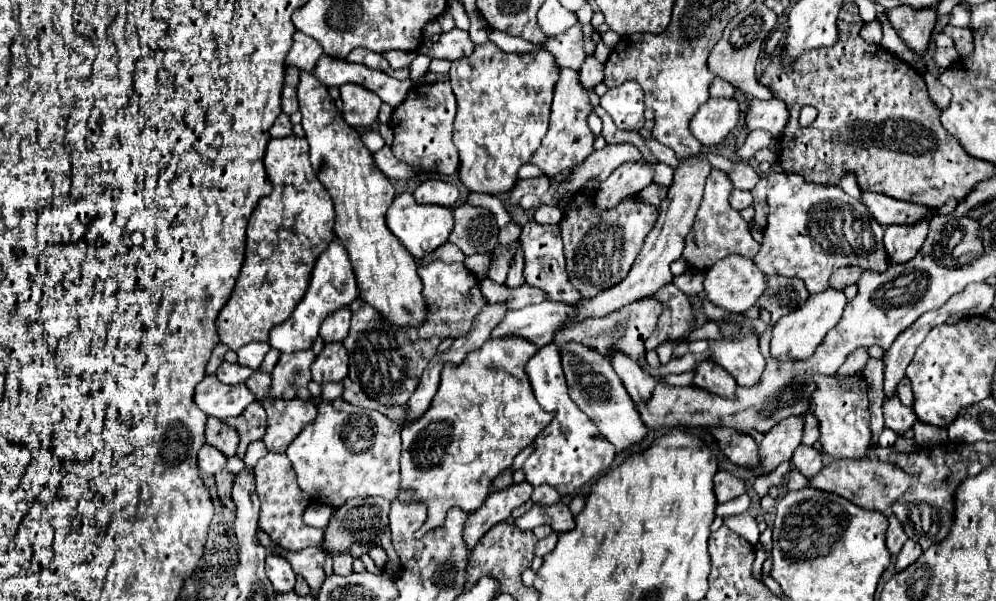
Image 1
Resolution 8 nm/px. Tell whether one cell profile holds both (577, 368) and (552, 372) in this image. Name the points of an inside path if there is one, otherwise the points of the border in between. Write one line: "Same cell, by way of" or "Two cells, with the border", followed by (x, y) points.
Two cells, with the border (560, 347), (561, 364), (568, 384), (569, 396), (577, 404), (579, 410), (591, 419), (591, 422), (599, 429), (601, 436), (604, 436), (609, 442)

